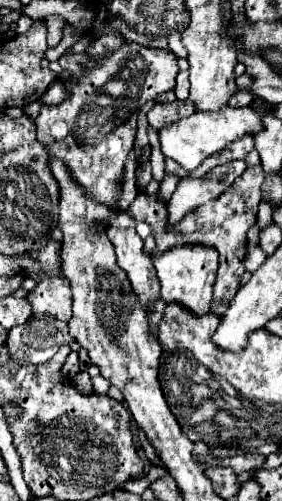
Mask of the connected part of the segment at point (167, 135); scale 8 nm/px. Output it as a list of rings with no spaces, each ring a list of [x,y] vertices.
[[[222,106],[220,110],[210,110],[210,112],[194,112],[188,118],[182,118],[170,126],[164,126],[158,132],[160,140],[160,150],[166,158],[172,158],[178,162],[184,170],[192,172],[204,158],[210,154],[222,150],[226,144],[234,142],[234,138],[242,138],[242,134],[256,134],[262,130],[262,116],[254,114],[250,106],[246,108],[232,108],[232,106]]]

